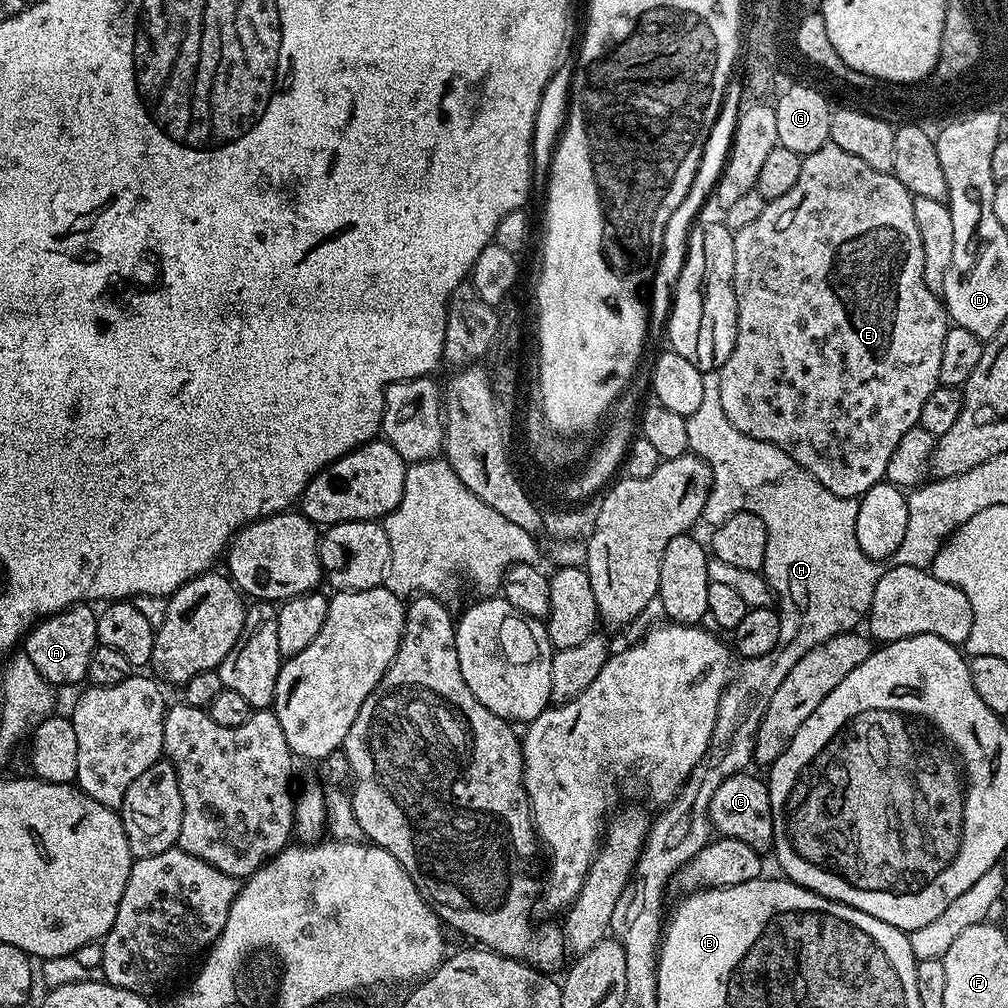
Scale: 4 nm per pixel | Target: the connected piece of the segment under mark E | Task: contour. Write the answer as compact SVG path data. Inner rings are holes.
M829 142L818 150L814 150L814 154L803 157L802 174L798 174L798 182L794 182L791 190L786 190L786 194L782 194L782 198L767 201L762 214L758 214L755 222L750 222L750 226L742 226L742 230L734 233L734 294L738 310L738 330L734 350L730 350L730 358L726 358L726 362L718 370L722 390L722 410L726 410L726 418L730 418L730 422L734 422L734 426L738 426L738 430L742 430L742 434L778 446L778 450L790 454L790 458L794 458L794 462L798 462L822 486L826 486L826 490L830 490L836 496L859 498L864 495L866 490L870 490L875 484L881 483L885 479L886 462L890 462L890 454L894 454L894 446L898 446L898 442L902 439L902 434L906 434L906 430L919 425L922 406L926 402L926 398L930 398L930 394L934 394L934 390L941 387L942 342L946 342L950 321L943 299L937 293L931 292L922 278L922 238L918 238L918 226L914 222L912 197L912 193L908 192L906 186L902 186L902 182L898 182L898 178L891 172L874 170L874 166L866 166L866 162L862 162L862 158L854 158L854 154L846 154L846 150Z

